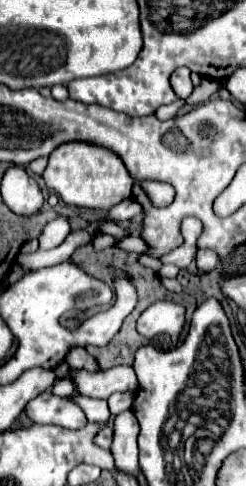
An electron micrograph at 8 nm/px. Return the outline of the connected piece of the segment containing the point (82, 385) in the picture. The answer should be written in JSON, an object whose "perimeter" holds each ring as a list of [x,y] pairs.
{"perimeter":[[[115,366],[111,370],[101,370],[99,374],[69,368],[63,378],[69,378],[75,384],[75,390],[89,398],[108,399],[115,392],[136,391],[139,386],[131,366]]]}

